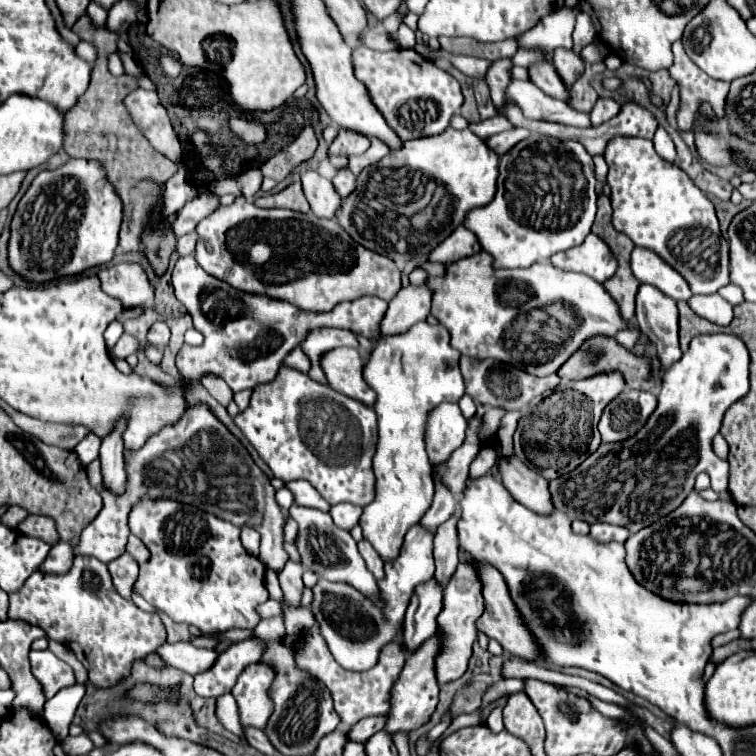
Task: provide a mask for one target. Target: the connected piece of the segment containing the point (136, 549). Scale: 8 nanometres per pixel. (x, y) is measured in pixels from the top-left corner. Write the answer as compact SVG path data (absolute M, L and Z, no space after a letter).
M130 535L130 537L128 537L128 547L126 547L126 551L128 551L138 563L144 563L146 557L148 557L148 549L144 547L144 543L142 543L136 535Z

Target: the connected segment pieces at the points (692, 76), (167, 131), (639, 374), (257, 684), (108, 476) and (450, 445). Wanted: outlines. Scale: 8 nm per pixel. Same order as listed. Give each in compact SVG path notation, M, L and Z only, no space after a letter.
M676 41L672 45L672 51L674 51L674 63L668 69L668 73L676 81L676 85L680 87L680 107L676 113L678 131L692 129L694 115L698 113L698 107L702 103L710 103L712 111L718 117L724 117L728 87L724 87L722 81L708 77L696 65L690 65L690 57L686 55L680 41Z
M139 87L130 93L130 97L126 97L126 107L138 121L140 129L146 131L144 135L156 151L168 155L172 161L181 161L182 149L178 136L156 91Z
M594 337L590 341L586 341L558 371L560 377L566 379L586 379L598 373L606 373L606 371L620 371L626 379L628 389L654 389L656 381L650 375L650 361L644 357L636 357L632 351L620 347L614 339L606 339L606 337Z
M252 663L238 677L232 695L238 703L238 715L244 727L266 727L266 719L274 711L274 703L268 697L274 675L276 671L268 663Z
M126 415L118 419L114 425L114 439L104 439L100 447L100 461L102 461L102 485L110 491L124 491L126 487L126 473L124 473L124 443L122 431L126 429Z
M442 403L430 413L426 427L426 451L434 469L450 459L452 451L464 443L464 433L466 419L458 403Z

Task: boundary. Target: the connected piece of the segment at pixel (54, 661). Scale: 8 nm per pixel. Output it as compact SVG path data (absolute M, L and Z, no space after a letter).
M49 649L43 651L31 650L29 653L31 671L34 677L42 683L46 699L54 697L60 689L76 683L74 671L68 663L60 661Z

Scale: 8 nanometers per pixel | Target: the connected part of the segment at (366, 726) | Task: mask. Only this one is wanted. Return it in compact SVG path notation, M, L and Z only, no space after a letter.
M386 715L382 717L366 717L366 719L362 719L362 721L358 721L352 729L350 729L350 733L348 733L348 737L350 737L350 741L360 741L360 743L366 743L366 739L370 739L374 733L378 733L380 729L384 729L384 725L386 725Z

